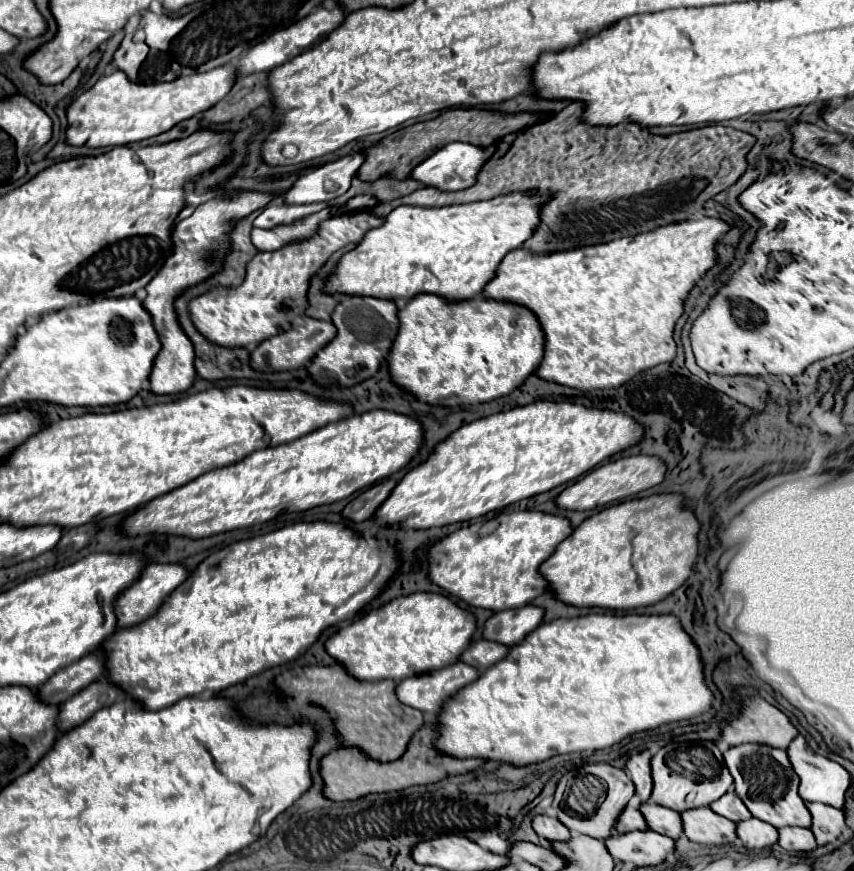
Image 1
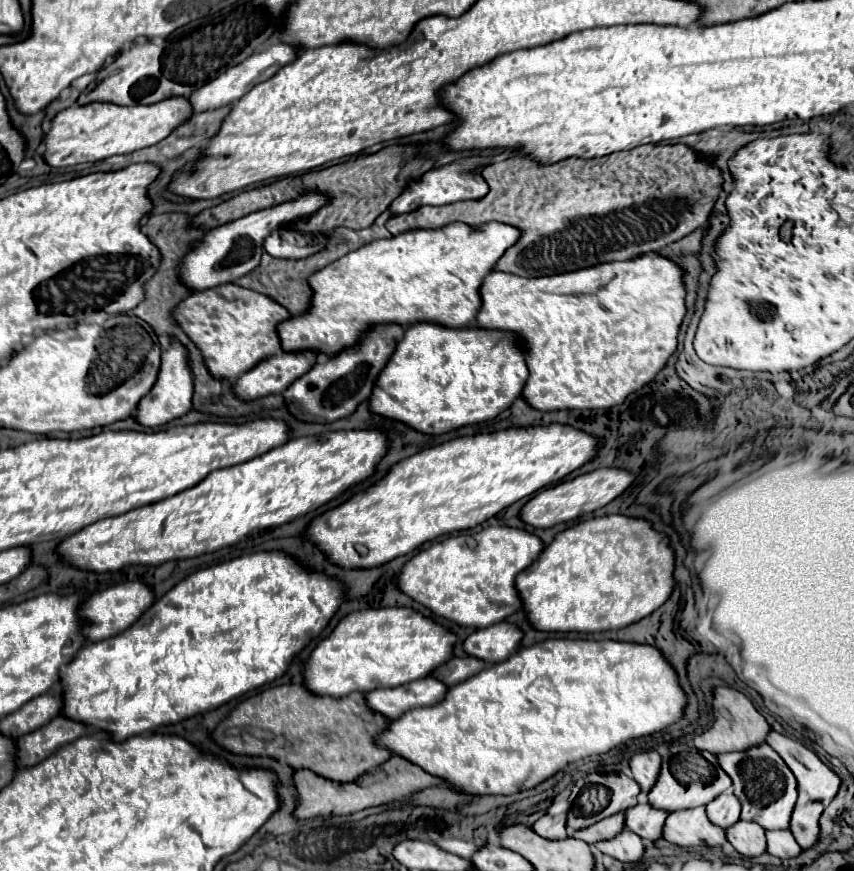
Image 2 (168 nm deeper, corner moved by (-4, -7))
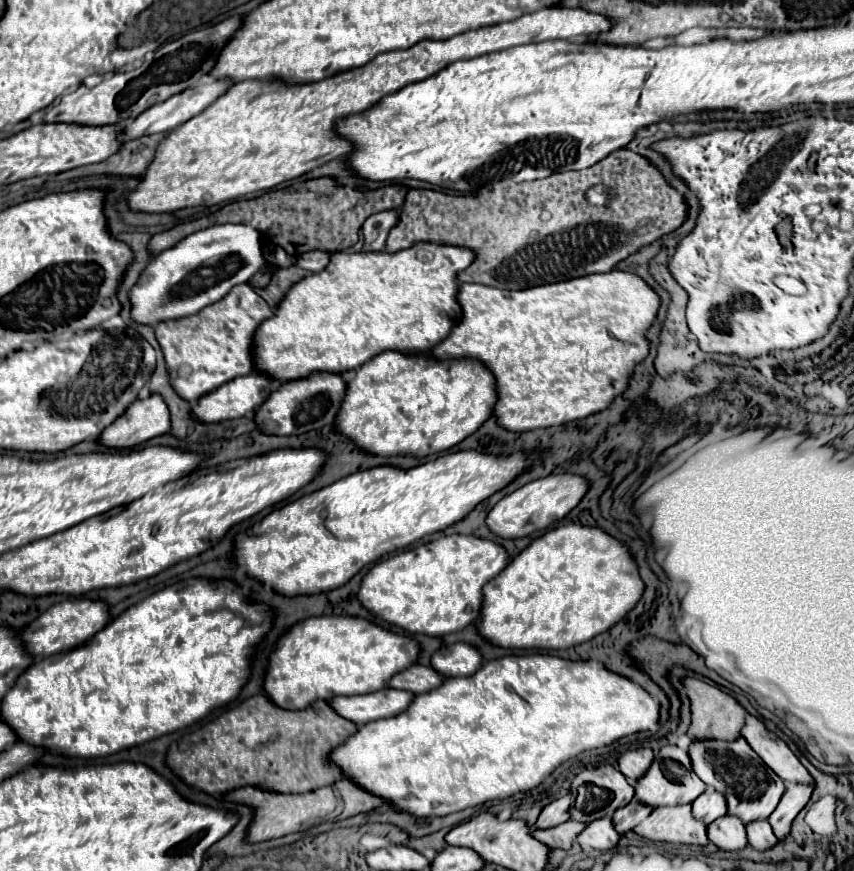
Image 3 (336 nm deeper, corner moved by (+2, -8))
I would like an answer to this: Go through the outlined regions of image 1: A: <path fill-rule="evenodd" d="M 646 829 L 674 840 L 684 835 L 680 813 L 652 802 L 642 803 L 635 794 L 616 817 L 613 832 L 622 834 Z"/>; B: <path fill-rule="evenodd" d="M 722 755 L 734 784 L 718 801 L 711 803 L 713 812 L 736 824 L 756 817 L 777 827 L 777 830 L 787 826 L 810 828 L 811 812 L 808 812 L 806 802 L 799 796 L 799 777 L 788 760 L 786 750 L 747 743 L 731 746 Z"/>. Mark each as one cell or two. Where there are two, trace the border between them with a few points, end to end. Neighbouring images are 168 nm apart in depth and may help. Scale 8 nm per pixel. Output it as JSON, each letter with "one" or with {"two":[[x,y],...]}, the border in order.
{"A":{"two":[[641,802],[638,805],[638,810],[648,828]]},"B":{"two":[[733,787],[734,792],[753,816]]}}

